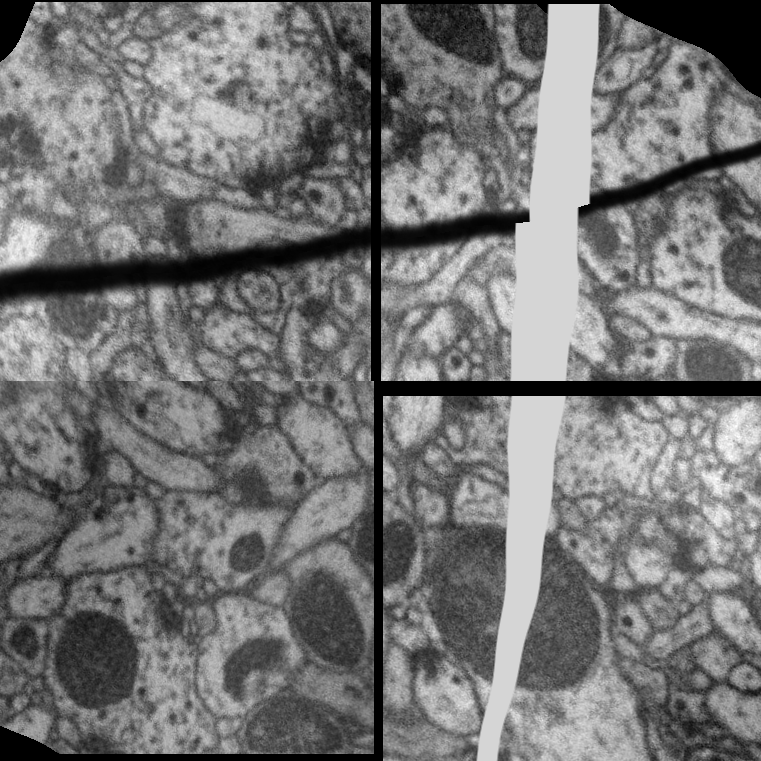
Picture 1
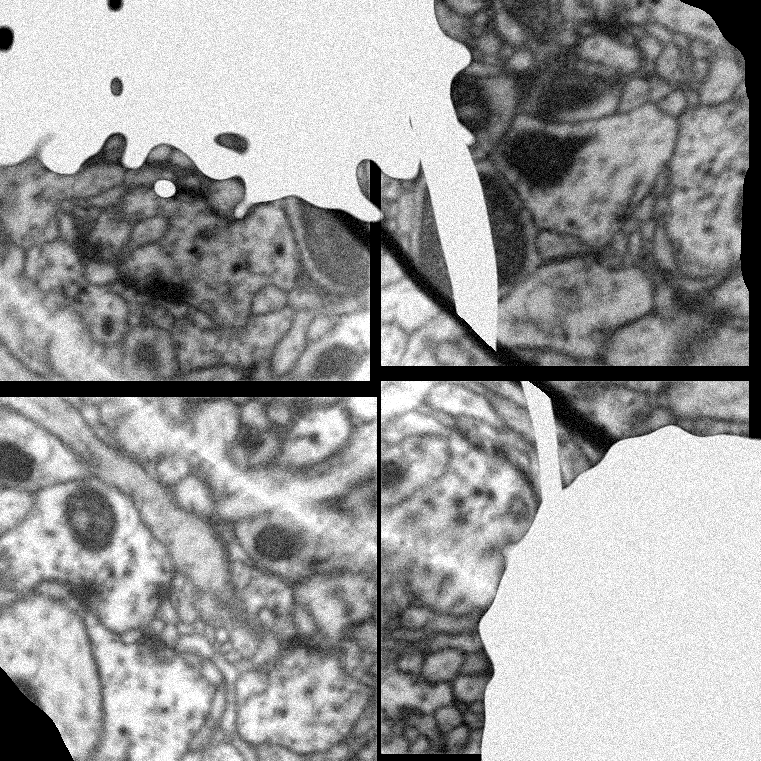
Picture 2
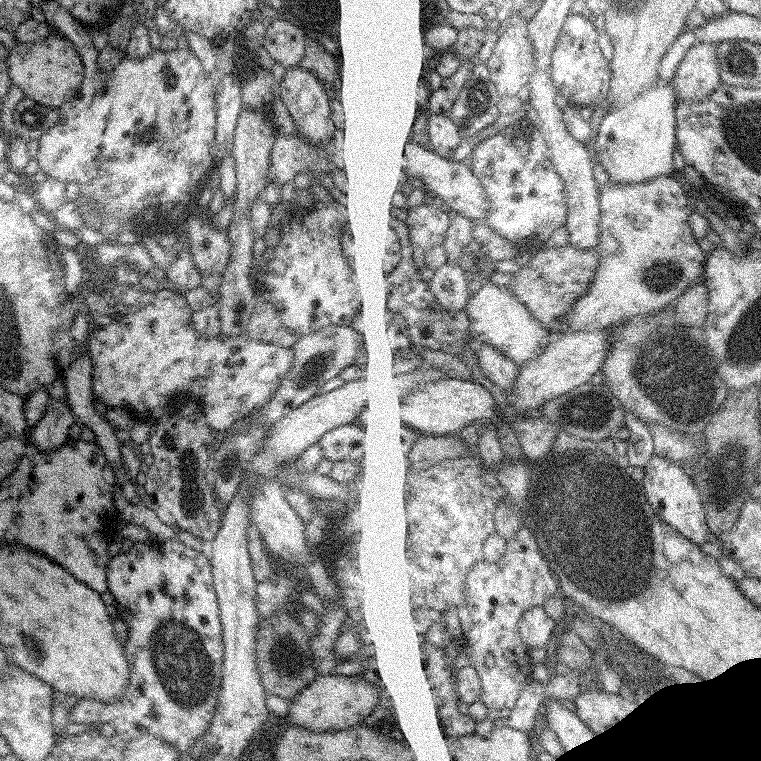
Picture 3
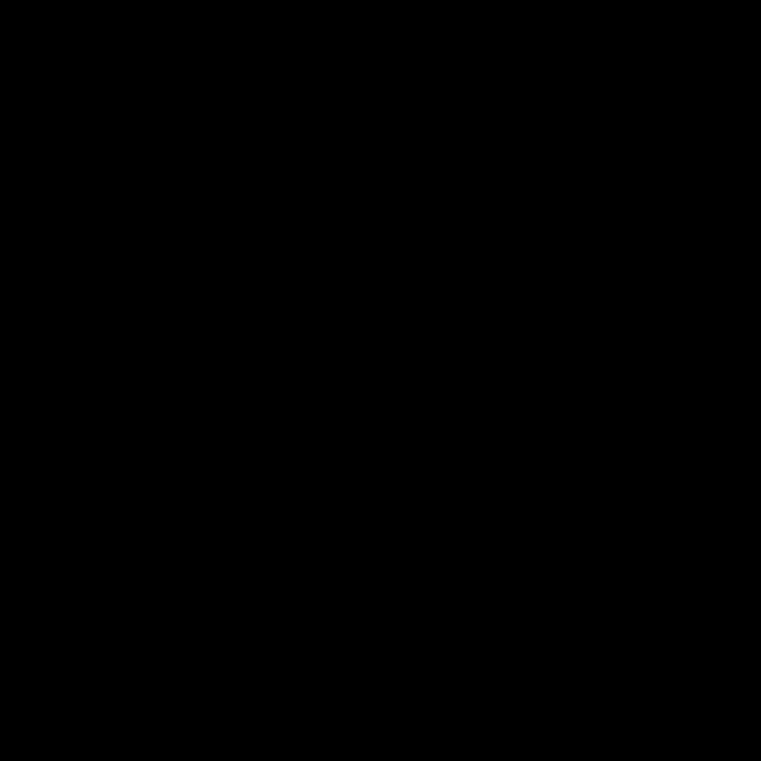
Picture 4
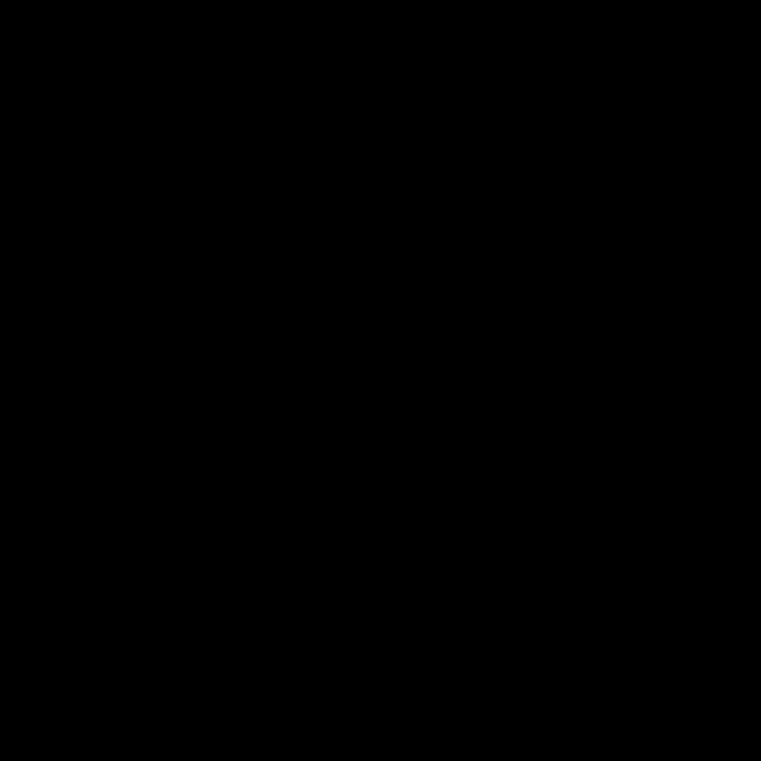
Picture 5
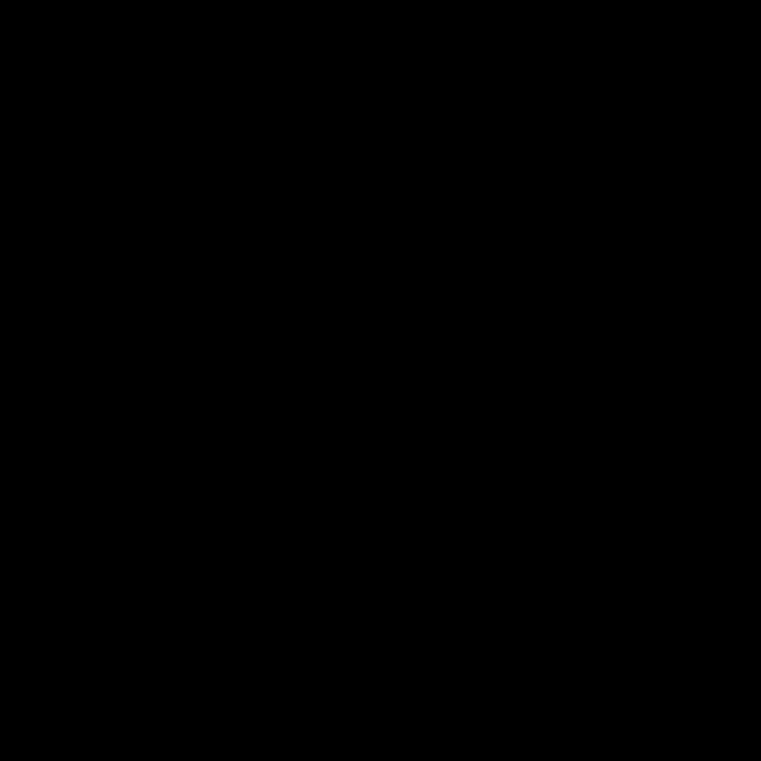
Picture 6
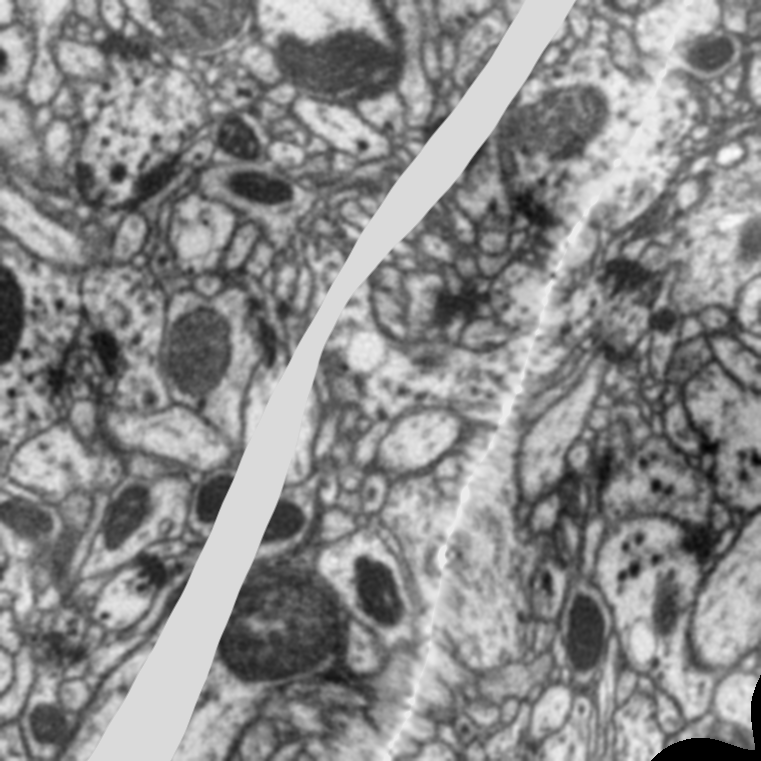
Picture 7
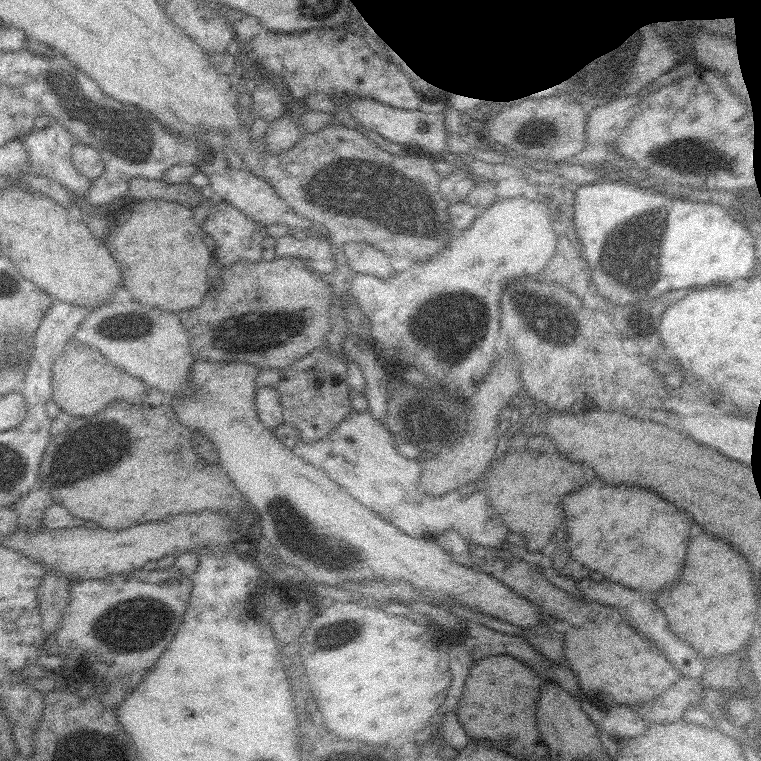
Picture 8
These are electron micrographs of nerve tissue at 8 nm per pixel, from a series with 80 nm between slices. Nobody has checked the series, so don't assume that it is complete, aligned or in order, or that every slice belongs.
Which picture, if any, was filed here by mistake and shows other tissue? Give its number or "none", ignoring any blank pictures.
8

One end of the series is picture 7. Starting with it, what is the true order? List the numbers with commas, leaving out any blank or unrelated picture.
7, 1, 3, 2

